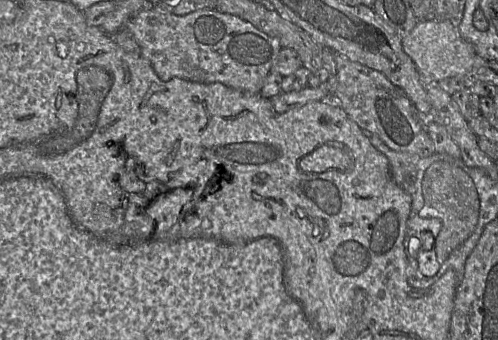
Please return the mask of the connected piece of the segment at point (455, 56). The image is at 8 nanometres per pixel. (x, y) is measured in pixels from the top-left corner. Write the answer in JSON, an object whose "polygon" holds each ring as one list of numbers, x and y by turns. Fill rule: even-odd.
{"polygon":[[450,20,419,21,401,42,404,52,412,59,419,73,437,82,454,76,465,76,469,79,476,50,459,34,457,26]]}

